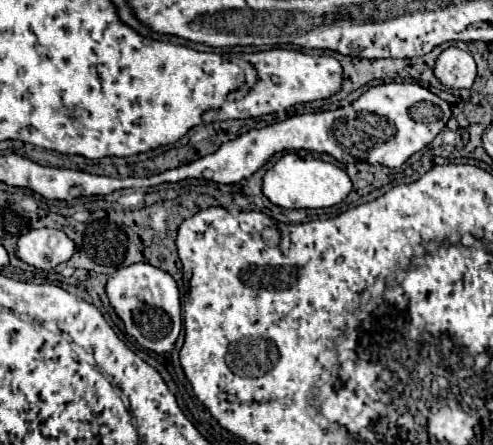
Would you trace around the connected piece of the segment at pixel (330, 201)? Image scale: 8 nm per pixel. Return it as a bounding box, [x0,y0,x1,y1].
[263,152,351,208]

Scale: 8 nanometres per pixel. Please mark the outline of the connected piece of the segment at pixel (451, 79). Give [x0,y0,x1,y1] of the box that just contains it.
[433,46,477,90]

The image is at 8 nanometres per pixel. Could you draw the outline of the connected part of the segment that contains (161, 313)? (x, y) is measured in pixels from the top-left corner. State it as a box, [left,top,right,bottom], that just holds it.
[105,264,181,354]

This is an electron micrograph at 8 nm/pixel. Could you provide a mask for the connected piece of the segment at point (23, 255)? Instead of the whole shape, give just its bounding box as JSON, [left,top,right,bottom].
[17,228,75,270]

